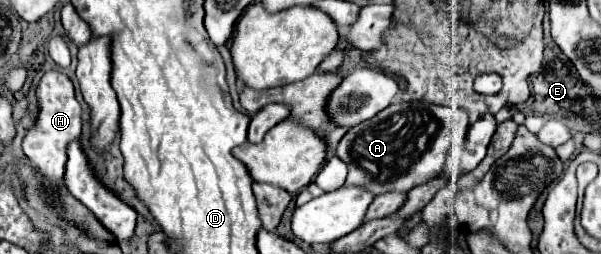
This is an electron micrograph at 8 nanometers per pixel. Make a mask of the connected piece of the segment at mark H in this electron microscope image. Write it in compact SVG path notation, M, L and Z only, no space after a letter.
M49 71L43 75L43 79L37 87L37 99L39 99L41 111L37 117L37 125L33 129L29 129L27 137L23 139L23 151L29 157L31 165L39 167L39 171L45 177L45 183L49 187L63 185L67 143L75 141L81 135L81 107L75 99L75 89L73 89L71 79L59 71Z

